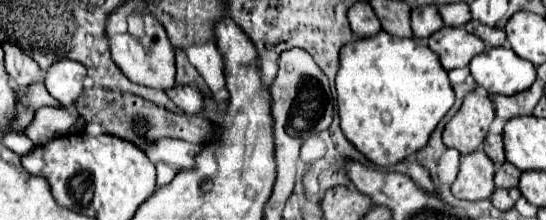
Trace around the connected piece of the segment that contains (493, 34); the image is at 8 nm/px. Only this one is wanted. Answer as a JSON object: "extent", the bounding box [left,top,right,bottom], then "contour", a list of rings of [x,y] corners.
{"extent":[465,20,505,46],"contour":[[[471,20],[465,24],[465,30],[479,36],[487,46],[503,46],[505,44],[505,30],[493,28],[493,26],[485,26],[479,20]]]}

